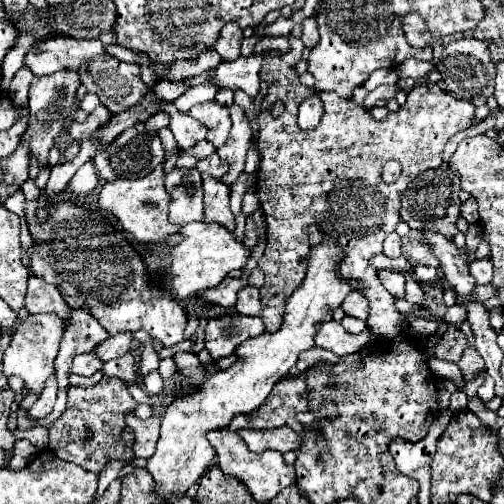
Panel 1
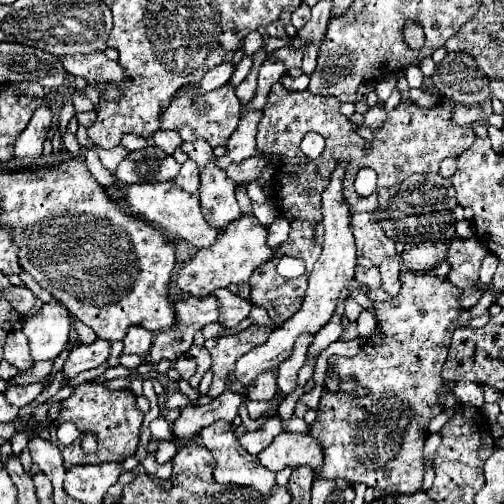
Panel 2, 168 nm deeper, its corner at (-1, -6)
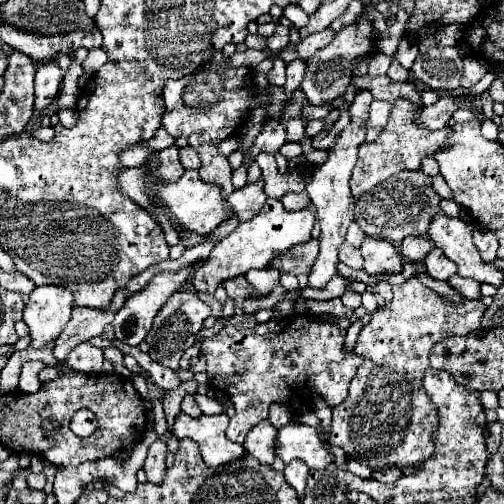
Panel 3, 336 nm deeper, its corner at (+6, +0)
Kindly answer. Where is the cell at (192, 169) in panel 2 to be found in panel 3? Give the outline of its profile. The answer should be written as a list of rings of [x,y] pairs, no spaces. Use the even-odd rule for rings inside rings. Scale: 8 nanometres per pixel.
[[[190,146],[180,150],[180,164],[184,166],[184,170],[192,170],[192,168],[200,168],[200,158],[198,152],[192,150]]]

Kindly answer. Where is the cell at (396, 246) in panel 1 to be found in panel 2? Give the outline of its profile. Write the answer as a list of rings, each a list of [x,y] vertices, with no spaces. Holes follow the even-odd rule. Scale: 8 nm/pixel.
[[[395,256],[395,260],[383,262],[379,270],[381,270],[381,290],[387,292],[389,296],[397,296],[399,294],[399,272],[401,272],[399,256]]]

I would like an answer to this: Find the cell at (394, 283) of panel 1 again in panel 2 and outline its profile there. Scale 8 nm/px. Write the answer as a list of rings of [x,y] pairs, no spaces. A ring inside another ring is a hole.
[[[357,266],[355,268],[355,278],[363,284],[367,284],[369,288],[379,288],[379,268],[363,268],[363,266]]]

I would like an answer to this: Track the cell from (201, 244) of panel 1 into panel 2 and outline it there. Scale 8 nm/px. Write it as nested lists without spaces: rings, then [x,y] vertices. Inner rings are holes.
[[[243,214],[239,220],[225,226],[211,248],[199,250],[191,262],[185,264],[177,278],[177,286],[191,296],[209,296],[217,288],[227,288],[229,284],[247,282],[255,268],[273,258],[273,250],[267,246],[267,226],[263,226],[253,214]]]

